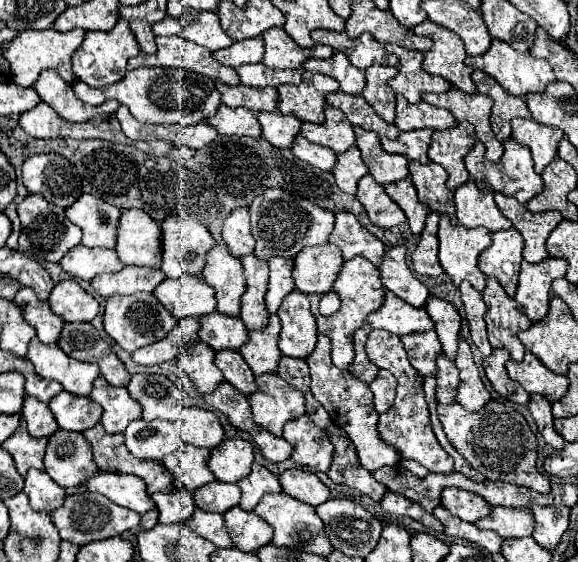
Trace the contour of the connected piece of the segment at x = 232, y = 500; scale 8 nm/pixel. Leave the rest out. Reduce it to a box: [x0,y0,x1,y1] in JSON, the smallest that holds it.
[194,481,240,513]

